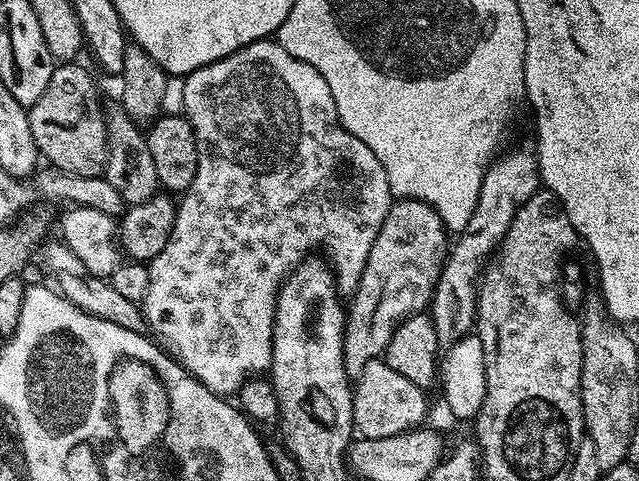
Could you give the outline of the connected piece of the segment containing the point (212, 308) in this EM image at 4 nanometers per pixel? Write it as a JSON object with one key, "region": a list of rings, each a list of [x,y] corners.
{"region":[[[271,38],[259,39],[257,43],[243,47],[217,63],[193,71],[184,79],[184,87],[183,114],[196,138],[197,173],[193,183],[179,200],[174,229],[170,233],[170,241],[166,241],[166,249],[162,249],[162,253],[158,253],[158,257],[154,257],[147,264],[150,285],[146,289],[146,297],[142,304],[143,319],[147,330],[152,330],[165,343],[163,346],[167,354],[188,374],[193,375],[207,391],[213,391],[221,397],[232,397],[239,392],[240,386],[246,380],[263,376],[272,366],[276,293],[284,280],[296,270],[305,256],[319,252],[332,269],[337,292],[341,296],[351,297],[358,289],[358,281],[362,281],[362,269],[366,269],[370,245],[374,245],[374,237],[378,237],[378,229],[382,229],[382,221],[386,221],[386,213],[392,208],[394,196],[386,181],[386,169],[382,169],[378,157],[374,157],[374,153],[370,153],[370,149],[366,149],[366,145],[362,145],[358,137],[354,137],[340,124],[330,85],[326,85],[326,81],[316,69],[290,57],[286,49],[282,49],[282,45]]]}

